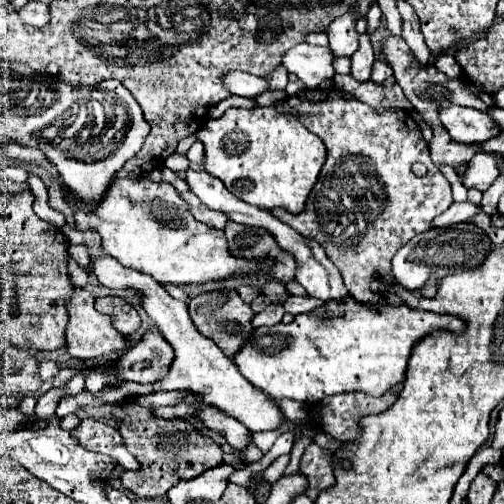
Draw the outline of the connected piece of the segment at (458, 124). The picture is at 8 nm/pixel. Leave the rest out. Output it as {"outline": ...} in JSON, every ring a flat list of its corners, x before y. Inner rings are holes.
{"outline":[[442,99,439,115,451,137,459,143,483,143,491,137,497,137,503,129,493,121,489,113,481,113,475,109,459,107,447,99]]}

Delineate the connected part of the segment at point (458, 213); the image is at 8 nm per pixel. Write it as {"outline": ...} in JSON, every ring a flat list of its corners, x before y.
{"outline":[[469,201,453,203,451,209,447,209,447,213,441,213,439,217,435,217,433,227,451,227,451,225,457,225,457,223,467,221,469,217,473,217,477,211,481,211,481,207,477,207,477,205,469,203]]}

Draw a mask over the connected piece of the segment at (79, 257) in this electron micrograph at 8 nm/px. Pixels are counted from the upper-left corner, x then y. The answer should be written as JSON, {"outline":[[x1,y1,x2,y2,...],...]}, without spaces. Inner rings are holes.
{"outline":[[85,245,69,247,69,251,71,251,71,257,79,263,79,267,85,269,87,273,91,273,91,267,89,267,89,255,87,255,87,247,85,247]]}

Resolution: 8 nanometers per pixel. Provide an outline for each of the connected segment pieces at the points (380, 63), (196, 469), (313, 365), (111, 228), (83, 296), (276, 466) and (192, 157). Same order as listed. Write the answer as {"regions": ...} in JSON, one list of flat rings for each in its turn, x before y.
{"regions":[[[377,59,375,63,373,63,373,73,371,73,371,81,375,81,375,83,381,83,381,81,385,81,387,77,391,77,393,75,393,69,391,69,391,65,387,63,387,61,383,61,383,59]],[[133,403,133,409,115,409,113,413,125,447,141,463,141,471,125,471,121,477,123,487,137,497,165,499,167,491,175,487,181,479,199,477,199,473,213,469,223,461,221,447,211,437,203,437,197,429,193,429,189,421,157,419,151,415,151,407,147,409,137,403]],[[347,299,345,303,329,301,325,307,319,307,311,313,297,315,289,325,277,323,273,327,259,327,253,331,253,337,235,353,233,361,239,367,241,375,251,381,257,389,267,393,273,399,283,399,283,395,293,395,289,399,317,403,325,395,337,395,345,391,365,391,373,397,381,397,389,387,403,383,407,361,413,345,431,331,449,329,463,331,463,321,451,315,437,315,431,311,417,311,405,305,393,307,383,303,381,313,359,305,355,299]],[[147,177,115,179,105,199,93,211,89,205,75,209,75,221,79,229,95,229,101,235,105,253,121,261,123,267,147,273,163,285,223,281,229,275,241,273,267,275,273,265,269,259,233,257,223,231,195,221,173,185,165,181,155,183]],[[75,289,71,295,71,301,67,301,67,313,69,313,69,323,65,329,65,341,67,341,67,353,75,359,91,359,91,357,101,357,109,353,119,353,125,349,127,341,125,337,113,327,111,317,105,317,95,311,93,307,93,295,87,289]],[[290,453,281,455,268,468,261,471,261,475,271,484,276,482,283,475,289,460]],[[201,141,193,143,193,145,191,145,191,149,185,153,185,157,187,157,189,161,193,161,193,163,199,163,199,165,203,165,203,159,205,159,203,143,201,143]]]}

